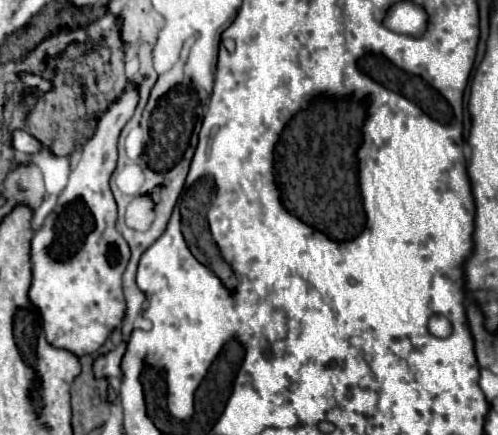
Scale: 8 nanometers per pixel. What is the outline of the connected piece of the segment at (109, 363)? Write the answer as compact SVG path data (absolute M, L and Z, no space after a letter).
M122 341L114 351L98 357L94 361L96 377L120 377L122 375L122 357L126 351L126 341Z

